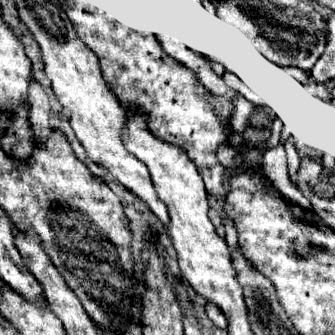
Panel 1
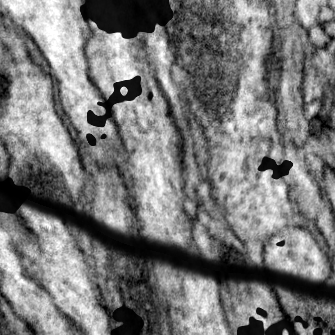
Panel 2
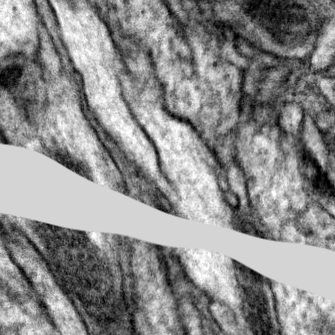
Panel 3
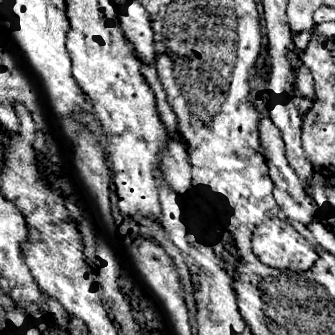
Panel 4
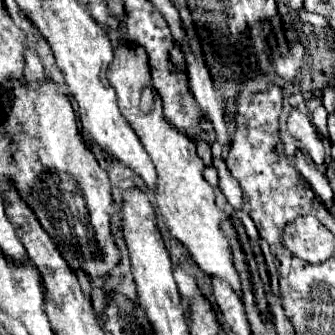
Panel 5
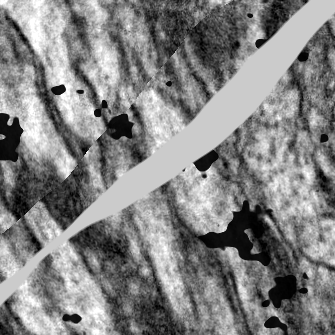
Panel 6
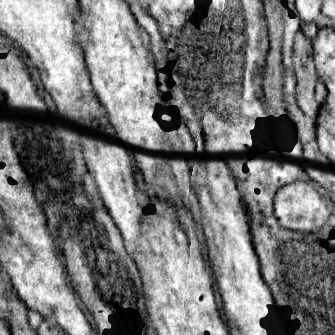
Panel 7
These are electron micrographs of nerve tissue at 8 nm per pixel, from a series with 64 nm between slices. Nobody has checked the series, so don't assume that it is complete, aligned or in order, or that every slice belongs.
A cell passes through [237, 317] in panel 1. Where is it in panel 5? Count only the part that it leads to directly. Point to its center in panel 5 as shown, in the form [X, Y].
[187, 202]

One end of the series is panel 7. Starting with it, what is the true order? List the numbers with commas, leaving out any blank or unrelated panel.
7, 4, 2, 6, 5, 3, 1

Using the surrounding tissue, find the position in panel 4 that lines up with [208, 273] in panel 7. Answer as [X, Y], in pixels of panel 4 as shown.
[185, 309]

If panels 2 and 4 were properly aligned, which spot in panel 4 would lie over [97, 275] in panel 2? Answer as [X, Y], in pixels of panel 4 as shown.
[108, 289]

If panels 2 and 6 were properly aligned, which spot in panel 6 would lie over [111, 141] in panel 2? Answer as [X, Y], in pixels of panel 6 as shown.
[95, 123]

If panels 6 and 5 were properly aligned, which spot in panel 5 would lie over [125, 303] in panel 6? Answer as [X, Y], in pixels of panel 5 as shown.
[101, 300]

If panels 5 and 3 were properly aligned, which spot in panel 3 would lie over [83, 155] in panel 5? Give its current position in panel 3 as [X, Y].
[88, 132]

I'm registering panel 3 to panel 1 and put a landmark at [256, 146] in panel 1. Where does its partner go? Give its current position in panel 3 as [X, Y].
[270, 104]

